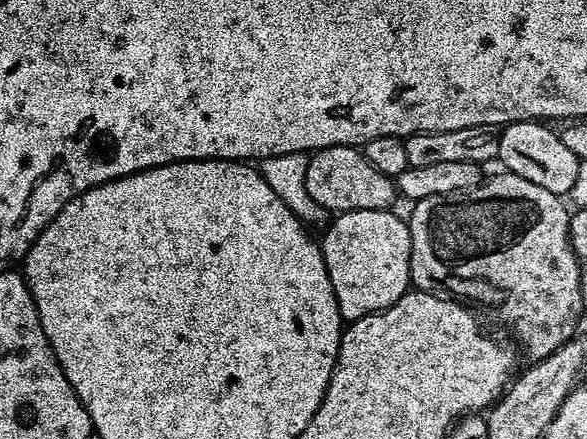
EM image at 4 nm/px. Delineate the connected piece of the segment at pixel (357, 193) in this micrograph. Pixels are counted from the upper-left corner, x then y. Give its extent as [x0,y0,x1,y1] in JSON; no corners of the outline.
[307,144,396,214]

